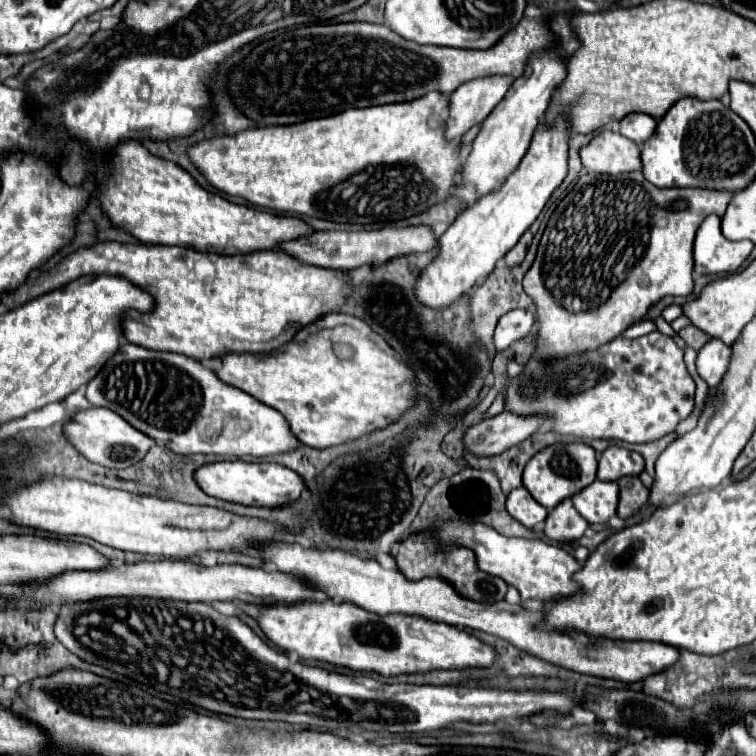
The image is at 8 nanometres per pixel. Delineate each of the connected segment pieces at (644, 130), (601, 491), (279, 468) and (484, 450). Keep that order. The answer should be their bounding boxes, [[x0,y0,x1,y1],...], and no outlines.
[[619,113,657,145],[573,479,619,525],[193,461,303,507],[463,411,545,457]]

